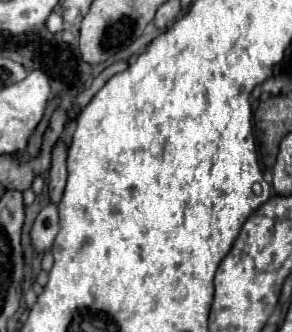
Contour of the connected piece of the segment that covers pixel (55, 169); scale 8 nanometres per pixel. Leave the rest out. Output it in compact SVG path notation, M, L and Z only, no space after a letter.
M63 139L55 143L53 157L51 157L51 169L49 169L49 195L53 203L59 203L67 179L67 147Z

